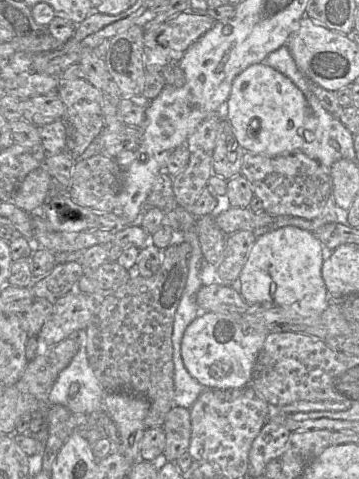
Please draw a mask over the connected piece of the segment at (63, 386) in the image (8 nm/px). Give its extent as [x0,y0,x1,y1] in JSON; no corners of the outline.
[49,343,106,415]

